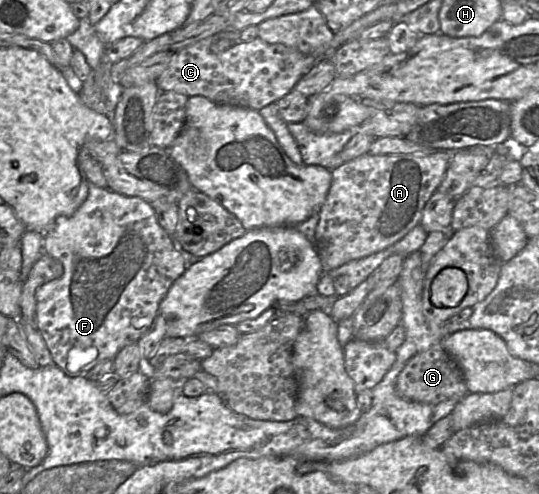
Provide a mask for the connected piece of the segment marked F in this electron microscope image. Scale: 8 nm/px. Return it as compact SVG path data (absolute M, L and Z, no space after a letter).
M89 183L88 196L82 205L71 216L57 216L52 224L43 232L43 251L58 259L63 265L63 275L41 285L36 291L35 327L41 334L55 366L70 377L85 376L93 367L104 360L113 360L125 346L136 343L148 331L159 314L159 305L172 284L185 271L182 252L174 239L159 224L155 211L148 201L114 192L108 188L100 188Z

